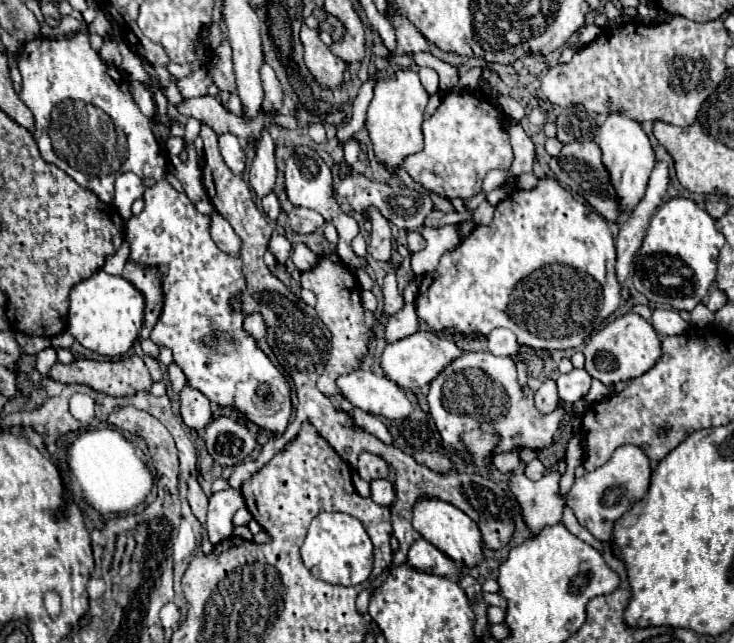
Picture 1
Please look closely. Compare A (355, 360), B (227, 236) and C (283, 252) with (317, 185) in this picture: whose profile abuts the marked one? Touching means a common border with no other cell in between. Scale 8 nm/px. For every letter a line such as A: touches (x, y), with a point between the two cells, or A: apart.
A: touches (344, 262)
B: apart
C: apart

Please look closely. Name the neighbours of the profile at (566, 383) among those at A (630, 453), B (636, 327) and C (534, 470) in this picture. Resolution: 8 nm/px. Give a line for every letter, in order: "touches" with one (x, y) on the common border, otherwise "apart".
A: apart
B: touches (588, 373)
C: apart

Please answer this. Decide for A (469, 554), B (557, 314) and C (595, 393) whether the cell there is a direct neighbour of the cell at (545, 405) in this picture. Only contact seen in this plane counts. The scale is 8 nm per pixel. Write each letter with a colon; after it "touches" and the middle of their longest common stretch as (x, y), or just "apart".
A: apart
B: apart
C: apart

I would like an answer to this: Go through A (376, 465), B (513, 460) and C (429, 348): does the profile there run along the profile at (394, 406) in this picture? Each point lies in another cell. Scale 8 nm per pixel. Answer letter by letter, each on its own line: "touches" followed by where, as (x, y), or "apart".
A: apart
B: apart
C: touches (392, 380)

